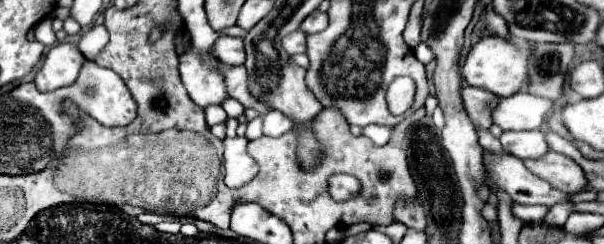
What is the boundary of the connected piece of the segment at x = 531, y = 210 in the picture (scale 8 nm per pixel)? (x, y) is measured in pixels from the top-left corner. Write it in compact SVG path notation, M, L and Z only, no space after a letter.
M512 204L512 216L524 220L524 222L532 222L538 218L544 218L548 212L546 206L524 206L524 204Z

